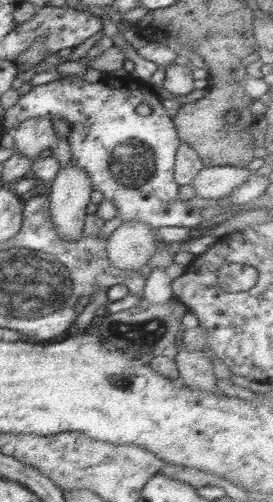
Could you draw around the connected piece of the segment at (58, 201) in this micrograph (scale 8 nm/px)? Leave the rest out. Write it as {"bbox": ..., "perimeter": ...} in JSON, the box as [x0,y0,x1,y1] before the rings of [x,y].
{"bbox":[50,162,94,241],"perimeter":[[[70,162],[61,167],[50,189],[50,213],[64,241],[82,237],[87,204],[94,188],[86,170]]]}

